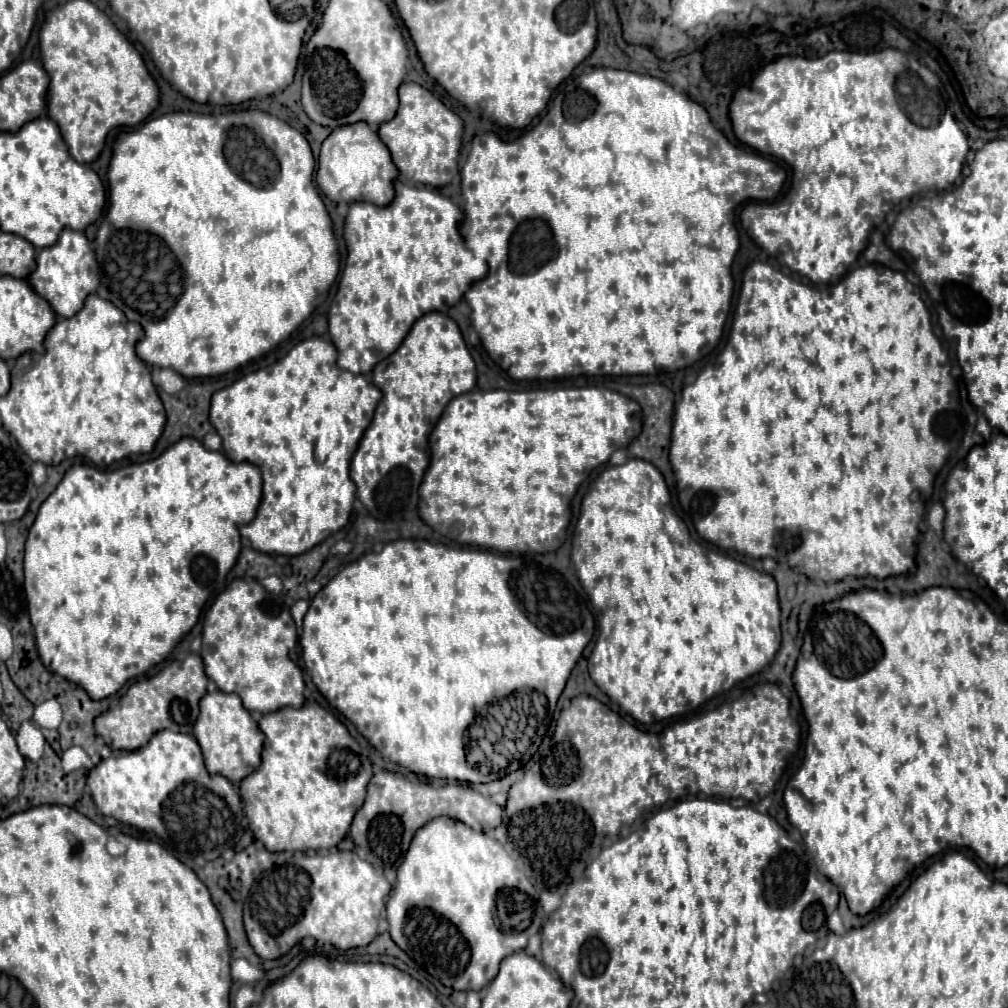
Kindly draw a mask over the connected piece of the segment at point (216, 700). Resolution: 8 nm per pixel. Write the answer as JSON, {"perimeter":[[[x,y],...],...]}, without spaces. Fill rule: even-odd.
{"perimeter":[[[220,690],[208,692],[200,700],[200,718],[194,726],[194,736],[202,748],[206,768],[212,776],[224,776],[232,784],[240,784],[248,774],[252,774],[262,762],[264,734],[260,732],[256,720],[244,710],[236,694],[224,694]]]}

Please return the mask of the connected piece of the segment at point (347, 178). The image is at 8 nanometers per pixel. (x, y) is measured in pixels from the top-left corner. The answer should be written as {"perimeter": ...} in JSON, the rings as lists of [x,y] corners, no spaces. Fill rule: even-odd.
{"perimeter":[[[364,122],[334,130],[322,144],[316,182],[320,190],[334,202],[372,202],[376,206],[388,206],[394,198],[396,178],[398,170],[392,162],[388,148],[380,142],[378,134]]]}

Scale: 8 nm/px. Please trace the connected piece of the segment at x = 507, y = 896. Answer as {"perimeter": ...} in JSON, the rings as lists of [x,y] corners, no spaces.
{"perimeter":[[[444,816],[434,818],[416,832],[412,846],[398,868],[398,880],[386,902],[386,914],[390,936],[416,964],[444,986],[474,992],[488,986],[498,974],[500,960],[516,950],[524,950],[544,922],[544,914],[538,906],[538,892],[504,846],[498,840]]]}

